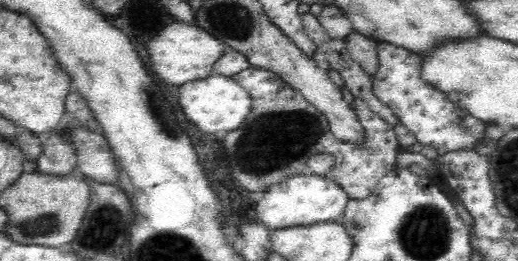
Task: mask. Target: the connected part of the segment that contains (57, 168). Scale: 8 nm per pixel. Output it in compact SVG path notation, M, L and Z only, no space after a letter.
M57 134L42 142L41 156L36 162L39 174L63 177L77 172L77 159L73 154L73 148L67 146L67 142L63 142Z

